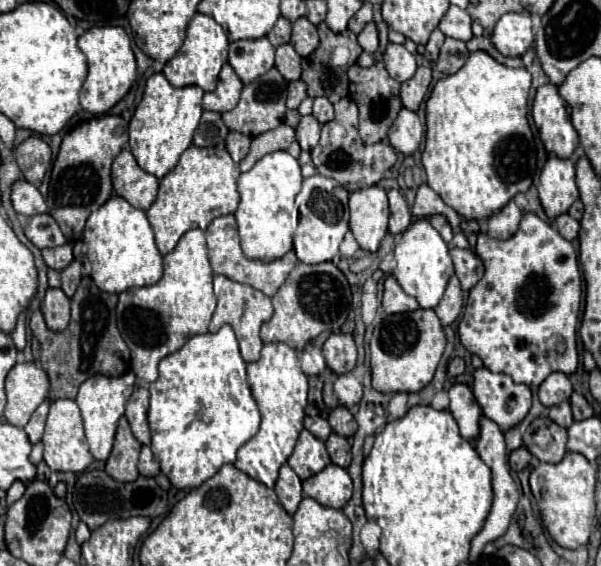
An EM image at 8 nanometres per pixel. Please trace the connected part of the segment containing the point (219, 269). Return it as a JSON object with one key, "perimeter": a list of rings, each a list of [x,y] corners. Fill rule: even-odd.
{"perimeter":[[[227,214],[227,216],[219,216],[215,218],[207,230],[207,248],[209,248],[209,262],[213,268],[213,274],[223,274],[235,282],[241,284],[249,284],[257,290],[261,290],[267,296],[275,296],[277,288],[285,282],[285,276],[289,276],[289,272],[293,270],[293,266],[297,264],[297,256],[295,252],[287,252],[283,258],[273,260],[273,262],[255,262],[255,260],[247,260],[243,256],[243,250],[239,246],[239,234],[237,234],[237,224],[235,224],[235,216]]]}

